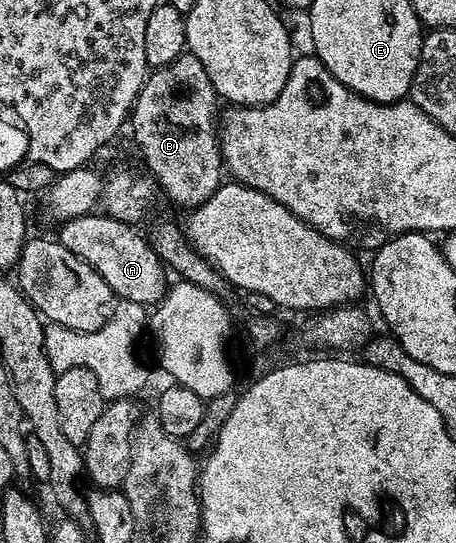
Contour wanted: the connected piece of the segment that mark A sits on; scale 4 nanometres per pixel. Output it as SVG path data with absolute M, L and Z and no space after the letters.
M92 214L62 221L58 227L59 243L77 254L77 258L89 262L89 266L93 266L93 270L97 270L101 278L109 282L120 301L128 300L144 306L154 306L167 295L168 269L155 252L150 239L144 233L142 236L136 225L126 224L106 214Z

